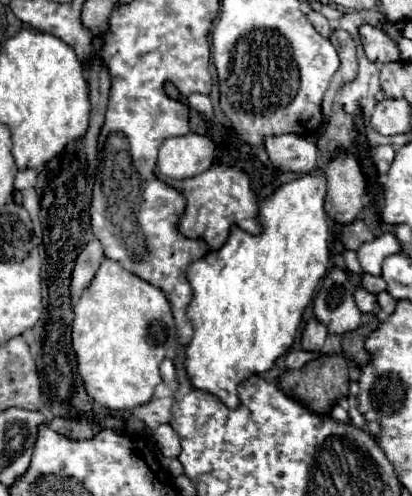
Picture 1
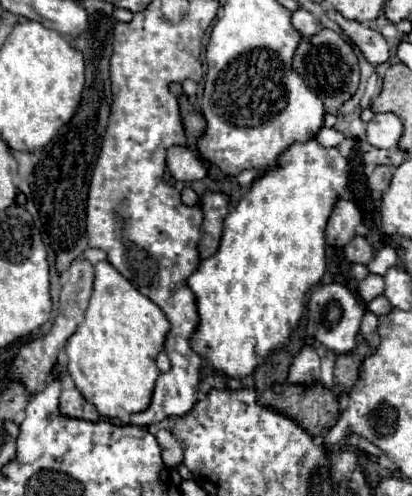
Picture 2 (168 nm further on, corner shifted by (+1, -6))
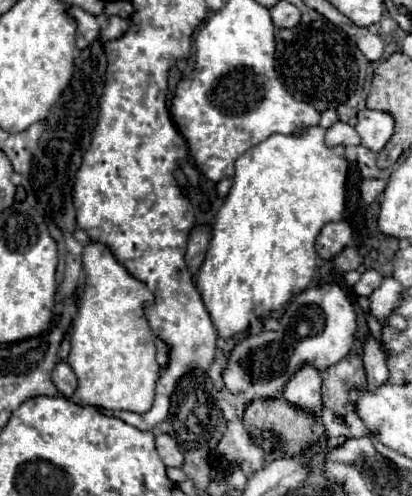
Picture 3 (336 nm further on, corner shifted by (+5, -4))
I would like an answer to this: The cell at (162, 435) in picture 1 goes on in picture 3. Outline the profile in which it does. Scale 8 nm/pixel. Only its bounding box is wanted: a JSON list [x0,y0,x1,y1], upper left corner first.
[156,435,184,467]

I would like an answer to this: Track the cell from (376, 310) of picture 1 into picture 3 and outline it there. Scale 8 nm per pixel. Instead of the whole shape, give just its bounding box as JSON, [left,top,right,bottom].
[364,337,388,393]

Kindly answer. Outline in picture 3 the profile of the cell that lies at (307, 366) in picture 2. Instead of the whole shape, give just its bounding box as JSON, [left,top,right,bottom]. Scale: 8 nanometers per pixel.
[282,365,322,415]

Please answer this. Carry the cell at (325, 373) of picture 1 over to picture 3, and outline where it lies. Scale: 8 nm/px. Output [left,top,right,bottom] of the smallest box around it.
[244,399,324,457]

